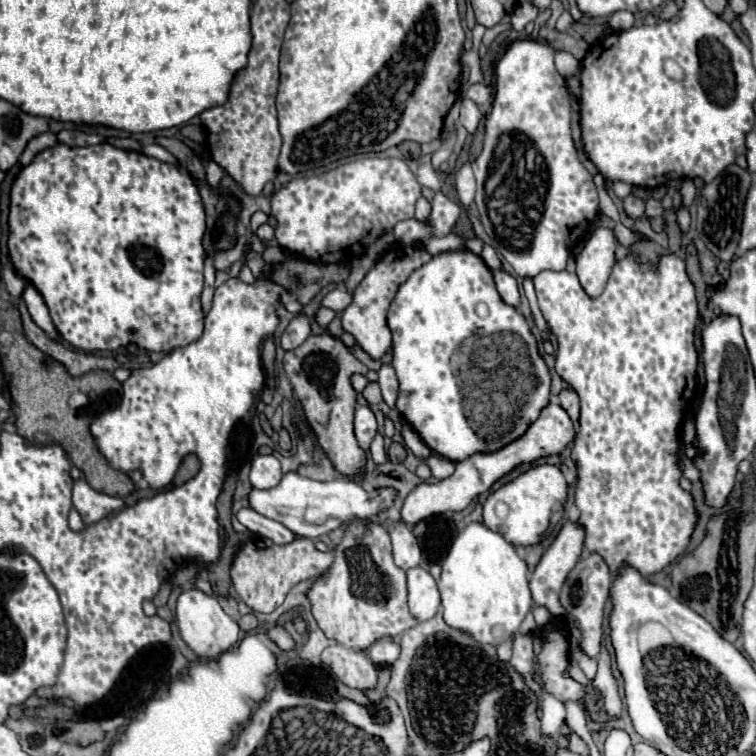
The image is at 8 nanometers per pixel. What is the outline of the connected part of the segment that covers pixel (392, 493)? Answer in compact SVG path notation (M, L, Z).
M286 473L282 481L272 489L266 489L266 491L252 489L250 507L264 517L280 521L282 525L286 525L290 531L294 531L300 537L316 539L324 533L338 529L344 523L352 523L354 519L362 519L366 523L374 521L382 511L392 507L396 497L398 497L398 491L394 487L378 487L378 489L366 491L362 483L346 478L320 482L300 477L298 473Z

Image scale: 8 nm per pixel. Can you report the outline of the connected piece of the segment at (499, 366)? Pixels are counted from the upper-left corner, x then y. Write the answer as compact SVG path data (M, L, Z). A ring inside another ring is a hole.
M468 249L438 253L416 269L400 285L388 309L388 327L392 331L392 367L400 381L396 409L434 453L450 461L462 461L478 451L496 451L508 445L548 405L550 373L538 355L526 319L500 299L492 271L480 255ZM482 331L486 331L486 339L480 339Z

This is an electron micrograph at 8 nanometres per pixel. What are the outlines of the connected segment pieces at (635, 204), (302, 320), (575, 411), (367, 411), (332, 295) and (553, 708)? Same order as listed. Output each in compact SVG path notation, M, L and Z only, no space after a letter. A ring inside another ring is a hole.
M628 195L622 203L624 203L624 211L626 211L628 217L632 217L632 219L642 219L642 217L644 217L646 205L644 205L644 201L642 201L640 197Z
M300 313L300 315L296 315L290 323L288 323L288 327L286 327L286 331L282 333L282 347L288 351L288 349L296 349L298 345L302 345L304 341L306 341L306 337L310 335L310 317L308 315L304 315L304 313Z
M564 389L564 391L558 395L558 399L560 399L560 405L562 405L562 409L568 413L568 417L570 417L572 421L578 421L578 417L580 417L578 395L576 395L572 389Z
M358 405L356 407L356 417L354 417L354 435L358 439L360 449L368 451L376 433L378 433L378 429L376 429L376 417L374 417L372 409L368 405L366 407Z
M338 287L338 289L330 291L330 293L322 299L322 305L324 305L324 307L328 307L328 309L334 309L336 313L344 311L350 303L352 303L352 293L342 291L342 287Z
M542 693L542 733L556 735L566 719L564 705L552 697L552 693Z

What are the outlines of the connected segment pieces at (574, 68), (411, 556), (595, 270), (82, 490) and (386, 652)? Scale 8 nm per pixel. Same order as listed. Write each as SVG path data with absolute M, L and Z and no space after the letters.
M558 51L556 53L556 69L564 79L568 79L568 77L572 77L572 75L576 75L580 71L580 63L570 53Z
M398 523L396 527L390 529L392 537L392 547L394 547L394 563L402 569L408 571L412 567L418 567L423 558L423 552L412 531L404 525Z
M606 227L594 229L586 240L582 253L576 257L576 275L584 291L590 297L598 297L610 277L616 263L616 237L614 231Z
M78 479L74 483L72 503L78 509L78 513L80 513L80 517L82 517L82 521L86 525L92 525L92 523L100 521L102 517L110 515L112 511L124 507L124 501L122 499L110 497L106 493L98 493L84 479Z
M392 637L378 639L370 649L372 649L370 657L376 665L392 665L400 657L400 645Z

